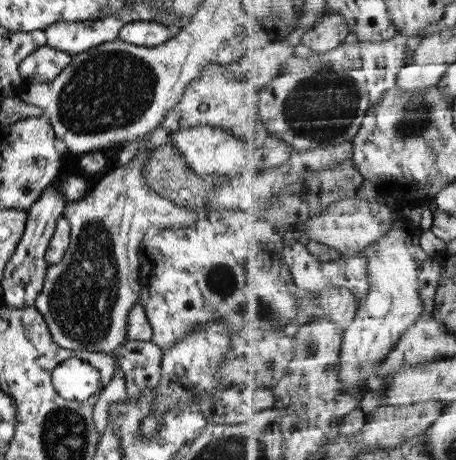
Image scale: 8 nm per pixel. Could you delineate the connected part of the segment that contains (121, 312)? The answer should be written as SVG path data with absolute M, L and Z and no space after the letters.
M138 148L124 166L112 168L84 198L68 202L63 208L62 217L69 224L69 245L57 263L46 267L42 287L34 300L35 310L43 318L55 346L71 351L101 352L110 355L114 360L113 377L100 392L92 410L92 421L99 434L109 421L110 405L124 401L126 396L123 374L116 365L118 359L113 351L127 343L127 315L139 299L141 282L136 251L140 241L147 231L192 226L196 217L193 212L175 206L172 201L159 196L145 184L141 169L148 152L148 149Z

